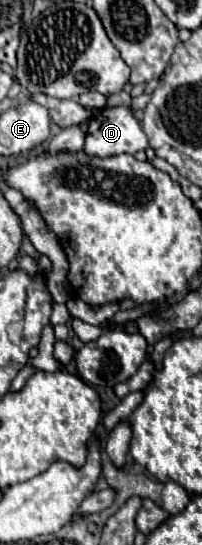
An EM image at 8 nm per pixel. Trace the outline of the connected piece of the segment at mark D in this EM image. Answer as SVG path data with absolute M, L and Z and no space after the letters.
M102 108L90 118L84 152L90 156L136 154L148 148L146 134L132 108Z

